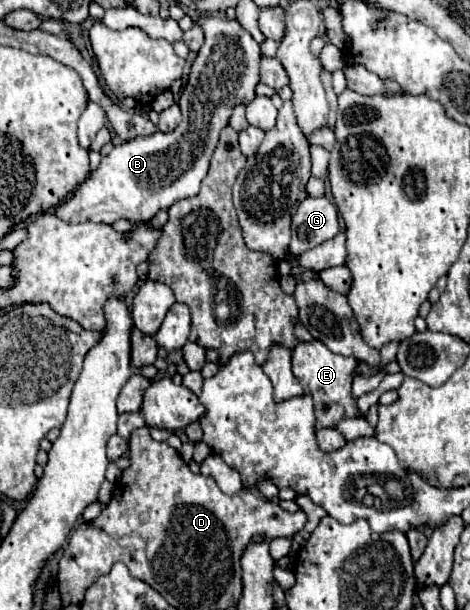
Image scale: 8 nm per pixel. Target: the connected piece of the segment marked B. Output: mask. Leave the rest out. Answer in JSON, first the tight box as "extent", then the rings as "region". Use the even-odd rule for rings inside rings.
{"extent":[56,17,260,223],"region":[[[200,17],[200,21],[196,23],[204,29],[206,41],[198,51],[198,57],[188,77],[188,85],[184,87],[184,93],[178,101],[182,109],[182,123],[170,133],[154,131],[152,135],[134,137],[130,141],[116,145],[106,157],[102,157],[100,167],[86,177],[86,181],[74,191],[74,195],[56,209],[56,215],[62,221],[68,223],[84,223],[84,221],[114,223],[118,219],[128,219],[130,223],[150,221],[160,209],[168,209],[176,201],[194,197],[200,191],[200,185],[208,173],[210,157],[218,145],[220,131],[228,125],[232,109],[236,105],[254,99],[254,89],[260,81],[258,77],[260,47],[238,21],[228,21],[224,17]]]}

